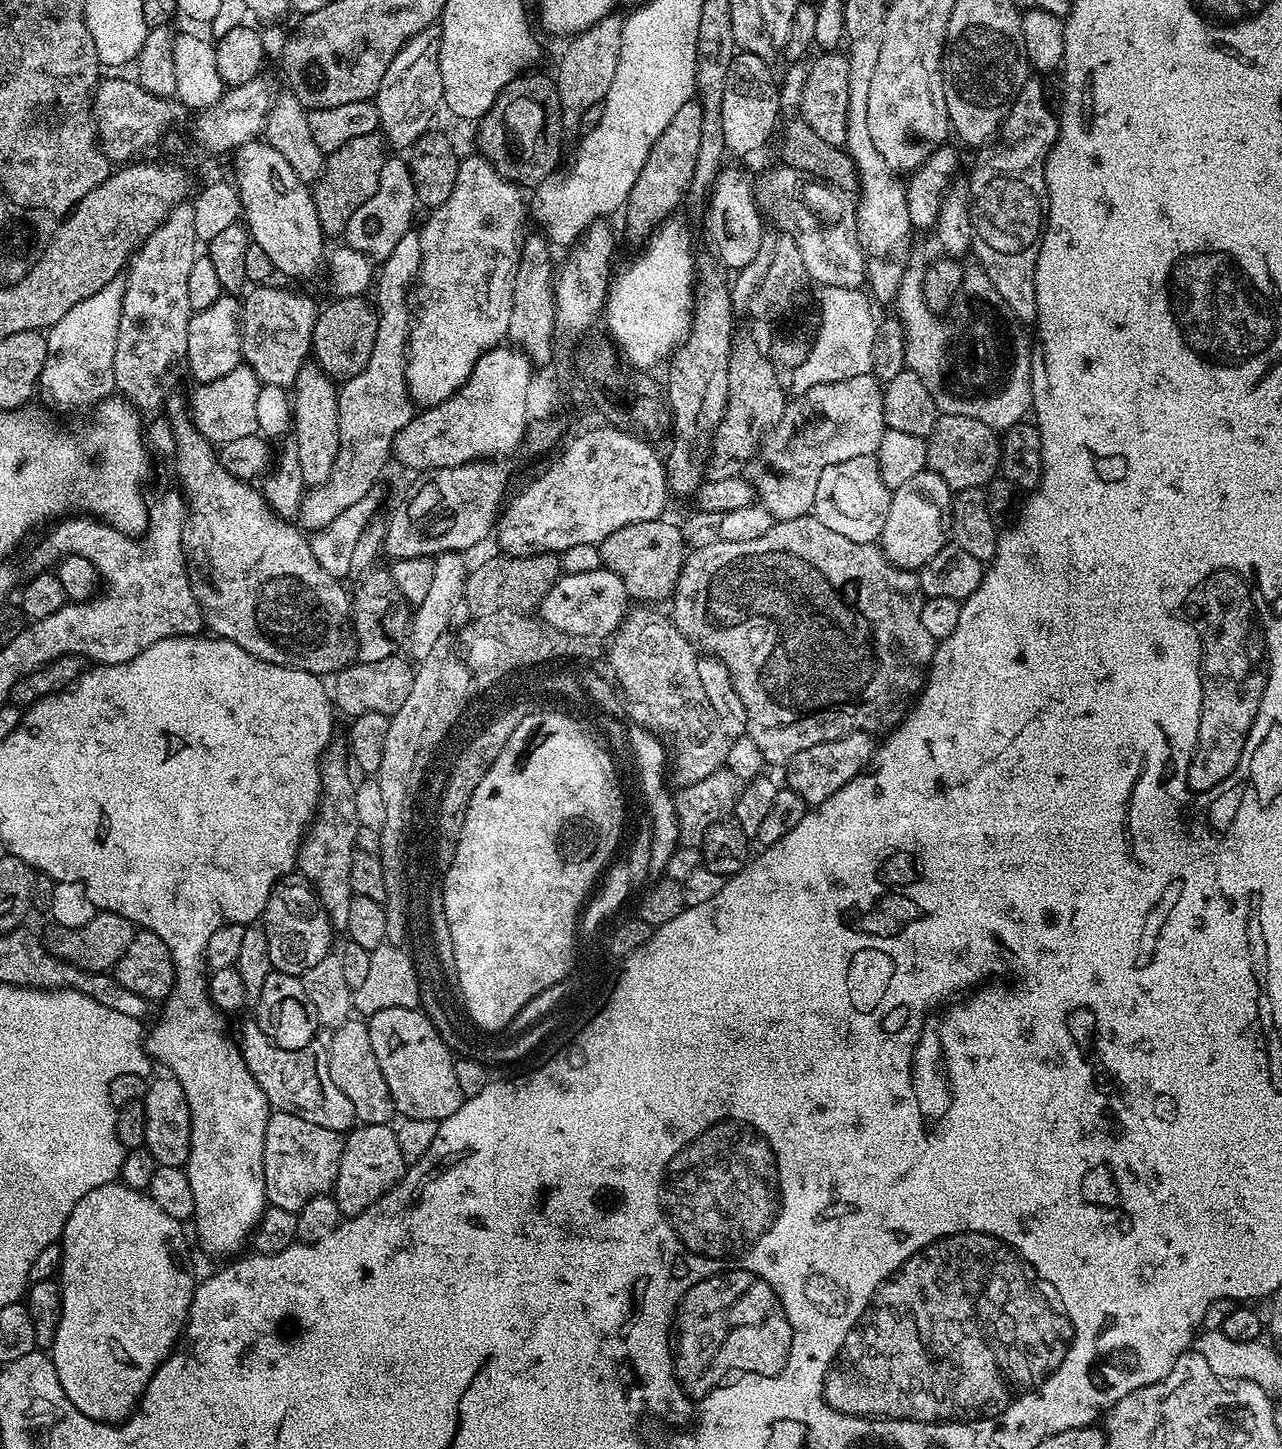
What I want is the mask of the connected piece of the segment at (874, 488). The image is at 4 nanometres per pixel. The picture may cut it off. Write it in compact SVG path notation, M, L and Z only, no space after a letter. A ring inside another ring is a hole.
M871 456L862 458L850 458L850 462L838 462L834 466L826 466L822 470L822 478L818 478L818 491L814 493L814 506L812 512L829 530L836 531L850 538L850 542L862 542L863 544L876 544L882 534L882 526L886 526L886 514L890 514L890 502L892 501L892 489L882 482L880 471L875 459Z

